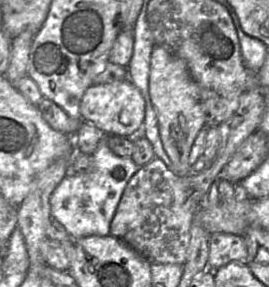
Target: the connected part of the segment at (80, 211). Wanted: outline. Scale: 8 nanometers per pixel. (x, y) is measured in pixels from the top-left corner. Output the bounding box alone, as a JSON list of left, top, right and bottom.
[50,135,140,240]

